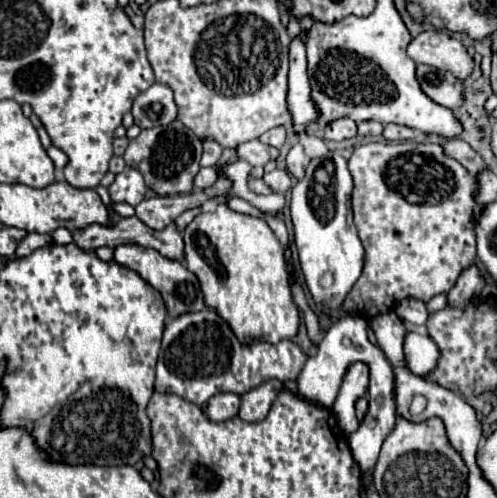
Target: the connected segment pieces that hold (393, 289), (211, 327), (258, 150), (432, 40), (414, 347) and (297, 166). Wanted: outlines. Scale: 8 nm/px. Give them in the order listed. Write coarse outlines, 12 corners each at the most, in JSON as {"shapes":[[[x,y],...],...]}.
{"shapes":[[[440,144],[348,160],[372,318],[476,262],[476,178]],[[214,310],[168,322],[156,392],[204,406],[296,380],[292,340],[240,344]],[[260,140],[244,142],[236,148],[242,160],[264,166],[278,160],[276,148]],[[438,30],[412,38],[416,64],[466,80],[474,68],[464,44]],[[408,330],[404,362],[408,370],[426,376],[434,370],[438,346],[430,336]],[[294,144],[286,156],[288,170],[304,178],[310,158],[300,144]]]}

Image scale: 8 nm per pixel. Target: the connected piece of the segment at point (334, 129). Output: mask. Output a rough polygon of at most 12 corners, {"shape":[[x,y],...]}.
{"shape":[[340,118],[324,126],[326,140],[356,136],[356,122]]}

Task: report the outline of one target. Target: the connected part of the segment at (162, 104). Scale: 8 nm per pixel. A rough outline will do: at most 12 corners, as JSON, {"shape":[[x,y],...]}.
{"shape":[[152,84],[132,104],[140,128],[176,120],[174,94]]}

